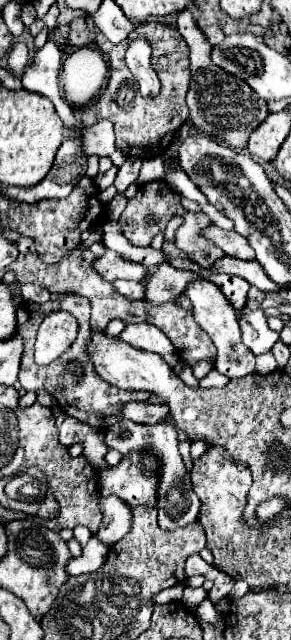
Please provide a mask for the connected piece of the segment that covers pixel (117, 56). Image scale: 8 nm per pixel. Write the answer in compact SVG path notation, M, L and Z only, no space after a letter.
M78 17L78 19L74 19L74 21L70 23L68 41L70 41L70 45L74 45L74 47L96 43L98 49L108 57L108 79L106 79L106 85L104 85L100 97L98 97L92 105L86 105L84 109L80 109L80 111L82 111L82 123L88 127L88 125L92 125L92 123L96 123L96 121L100 121L100 119L104 119L104 117L110 119L110 121L114 123L116 147L118 147L120 151L124 151L128 157L148 159L148 157L158 157L158 155L162 155L162 153L172 145L178 127L188 119L188 107L186 107L186 103L184 103L184 97L186 97L188 83L190 83L190 69L188 69L190 61L188 61L188 45L186 45L186 41L180 37L178 31L170 29L168 25L160 25L160 23L156 23L156 21L150 21L150 23L142 23L136 33L140 33L142 37L146 37L146 39L150 41L150 47L152 47L152 67L160 67L162 91L160 91L160 95L156 95L156 97L142 97L140 91L136 89L136 79L134 79L134 75L132 75L130 69L126 67L124 55L126 55L126 49L128 49L130 41L132 41L134 37L126 39L124 43L114 45L114 43L110 43L110 41L100 33L100 29L94 27L94 23L92 23L90 17Z

